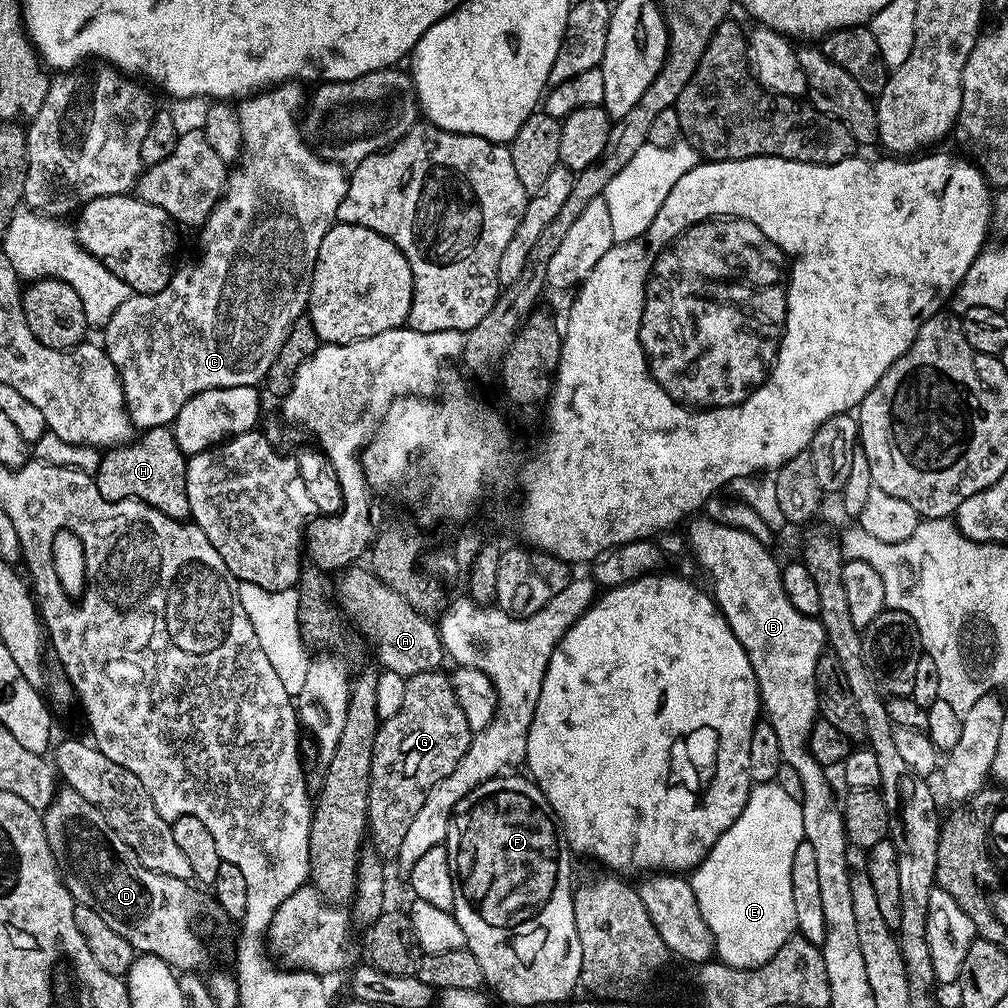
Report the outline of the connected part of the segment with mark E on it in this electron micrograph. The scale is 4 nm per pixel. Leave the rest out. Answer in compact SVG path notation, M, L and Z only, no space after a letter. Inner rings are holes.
M775 782L757 784L749 791L748 801L740 817L716 839L714 846L704 855L703 862L691 869L690 883L694 890L694 898L698 898L698 910L702 912L702 918L716 943L715 955L719 963L729 964L735 968L761 968L763 964L770 962L770 958L774 958L774 954L778 954L778 950L782 950L782 946L794 935L796 915L794 914L794 890L790 886L790 865L794 862L794 850L798 850L798 846L803 843L805 843L805 838L800 801L790 798L790 795L786 794L786 791Z

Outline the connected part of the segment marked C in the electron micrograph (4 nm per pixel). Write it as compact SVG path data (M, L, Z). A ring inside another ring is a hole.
M281 82L239 101L236 113L238 122L242 126L244 139L243 159L239 161L240 168L233 167L229 171L228 183L224 185L223 196L208 215L208 221L199 229L200 257L193 264L186 265L185 268L177 267L168 285L158 294L129 295L128 300L122 302L118 310L114 310L110 322L102 329L102 335L104 335L102 347L108 353L110 362L114 362L118 370L120 382L124 387L124 406L128 410L128 417L137 429L147 430L171 425L175 421L178 410L182 410L182 406L186 406L186 402L194 398L194 394L202 394L202 390L259 385L270 370L270 362L274 362L278 350L282 350L282 342L286 342L286 334L290 334L290 326L294 326L298 317L305 315L314 266L318 258L318 246L322 246L322 238L326 238L332 225L337 223L338 206L348 189L348 176L341 165L333 164L331 160L326 160L313 151L309 141L302 135L302 124L298 119L298 113L305 107L306 92L304 96L300 87L301 85L296 82Z

